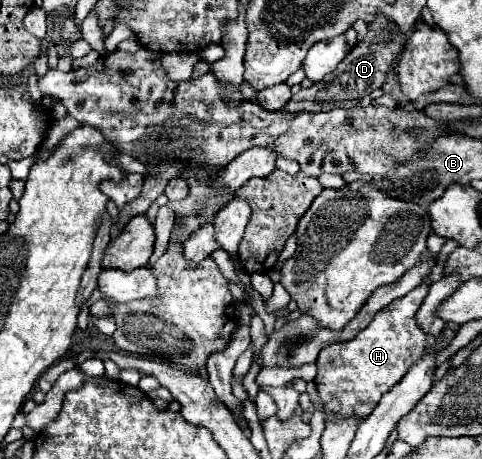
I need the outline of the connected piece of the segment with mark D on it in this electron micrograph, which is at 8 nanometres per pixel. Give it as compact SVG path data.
M376 16L376 20L372 24L368 24L368 34L340 62L340 68L336 68L336 72L324 76L322 82L314 82L310 88L302 88L298 94L294 94L290 98L290 102L280 112L306 112L306 110L308 112L326 112L332 108L356 106L364 96L378 90L386 82L386 76L390 72L396 72L398 58L404 52L404 42L406 42L406 34L400 32L400 28L396 28L392 24L392 20L388 20L384 16Z

